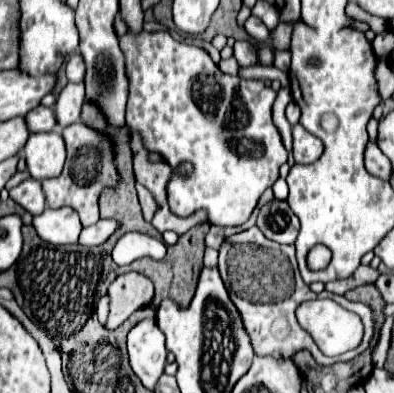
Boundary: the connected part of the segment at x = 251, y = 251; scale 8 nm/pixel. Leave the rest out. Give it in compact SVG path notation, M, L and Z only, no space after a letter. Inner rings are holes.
M249 228L245 232L239 232L239 234L225 238L225 244L221 244L221 248L219 248L219 272L221 272L221 278L223 278L229 294L231 294L231 300L235 302L237 310L243 316L245 328L251 336L253 350L259 356L265 356L265 354L293 356L299 350L309 350L313 354L313 358L317 360L317 364L331 366L337 362L349 362L349 360L357 358L371 344L371 338L375 334L373 308L363 302L349 302L343 296L329 294L327 290L323 290L321 294L313 294L299 276L297 260L295 260L295 246L281 246L281 244L265 238L265 234L261 234L259 228ZM313 298L331 298L337 304L341 304L345 310L359 314L365 324L365 330L367 330L361 346L357 346L355 350L351 350L347 354L335 356L335 358L325 356L319 350L319 346L315 344L315 340L311 340L309 332L305 332L299 326L299 322L295 322L295 308L301 302L313 300Z

